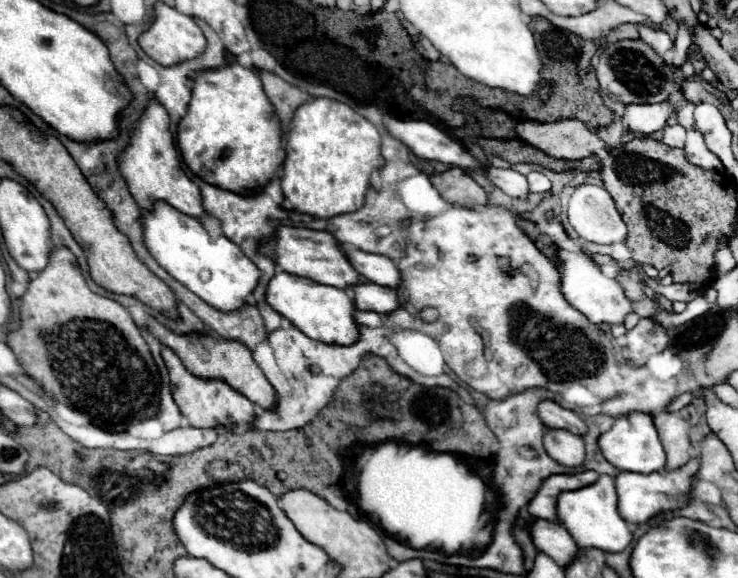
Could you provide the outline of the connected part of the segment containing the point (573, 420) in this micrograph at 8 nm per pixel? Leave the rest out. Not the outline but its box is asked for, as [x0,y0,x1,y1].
[537,400,587,436]

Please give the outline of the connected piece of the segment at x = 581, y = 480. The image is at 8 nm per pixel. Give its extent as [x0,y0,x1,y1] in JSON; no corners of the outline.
[529,470,599,522]

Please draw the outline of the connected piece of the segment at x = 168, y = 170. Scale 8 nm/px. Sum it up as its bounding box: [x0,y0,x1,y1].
[119,100,209,220]

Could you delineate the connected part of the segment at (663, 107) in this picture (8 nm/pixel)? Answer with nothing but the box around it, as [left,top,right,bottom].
[623,102,673,134]

